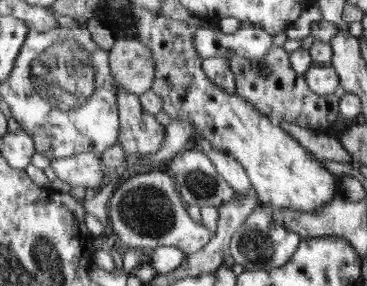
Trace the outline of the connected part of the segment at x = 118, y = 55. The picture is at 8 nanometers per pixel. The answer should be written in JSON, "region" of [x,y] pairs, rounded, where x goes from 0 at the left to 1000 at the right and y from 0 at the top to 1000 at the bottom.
{"region":[[[322,129],[297,178],[302,252],[324,311],[384,336],[414,308],[428,231],[406,161],[376,133]]]}

